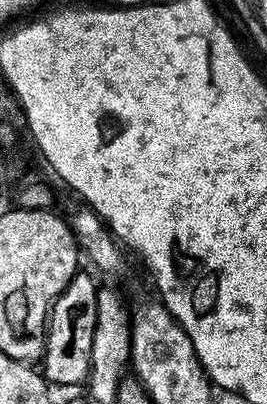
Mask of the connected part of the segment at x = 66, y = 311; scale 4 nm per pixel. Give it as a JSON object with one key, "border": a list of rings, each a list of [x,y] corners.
{"border":[[[78,271],[74,274],[70,283],[62,291],[62,295],[58,295],[52,302],[44,338],[42,376],[53,386],[83,386],[88,379],[90,347],[94,347],[94,327],[98,315],[98,295],[96,294],[98,282],[91,272],[88,273]]]}

